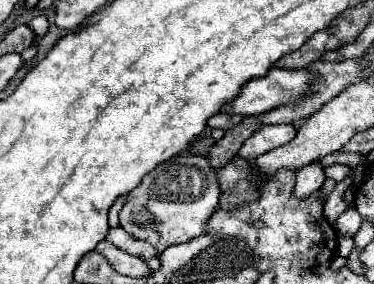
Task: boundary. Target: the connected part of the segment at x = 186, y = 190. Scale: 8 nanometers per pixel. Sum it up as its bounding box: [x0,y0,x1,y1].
[120,156,220,252]

